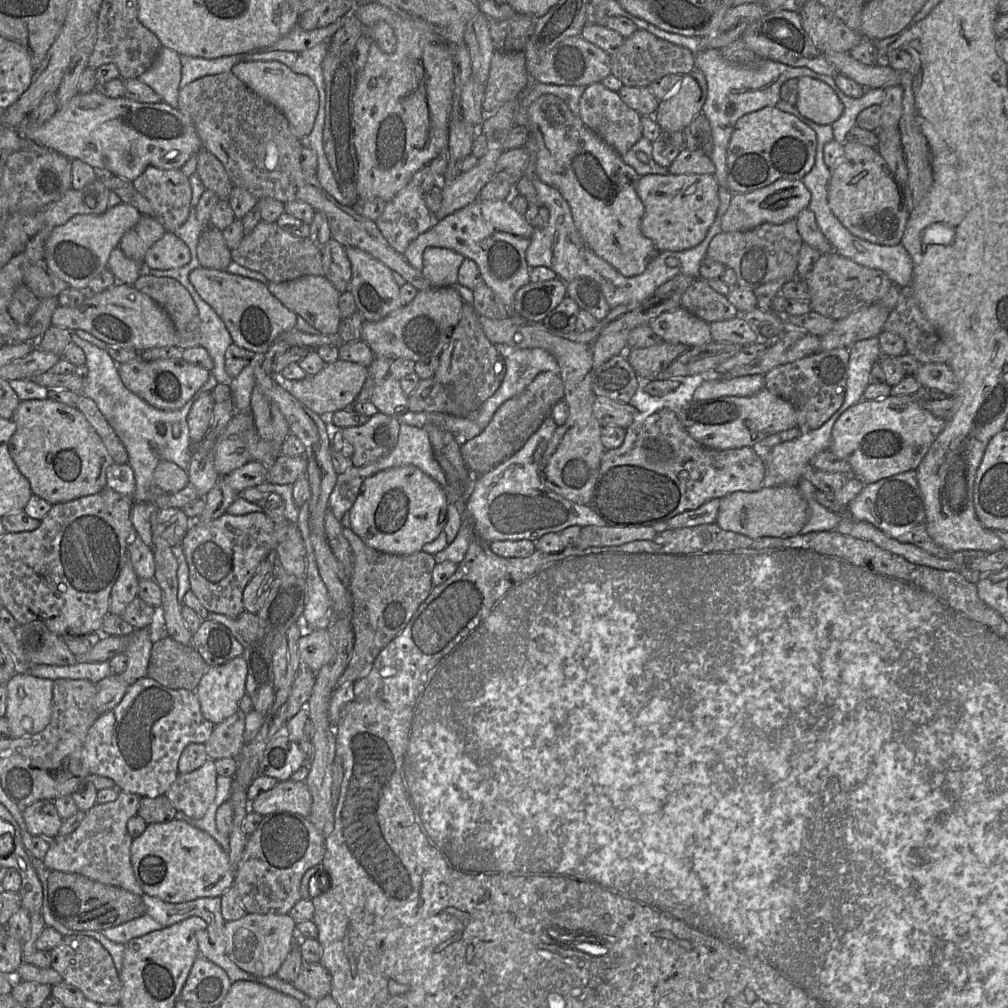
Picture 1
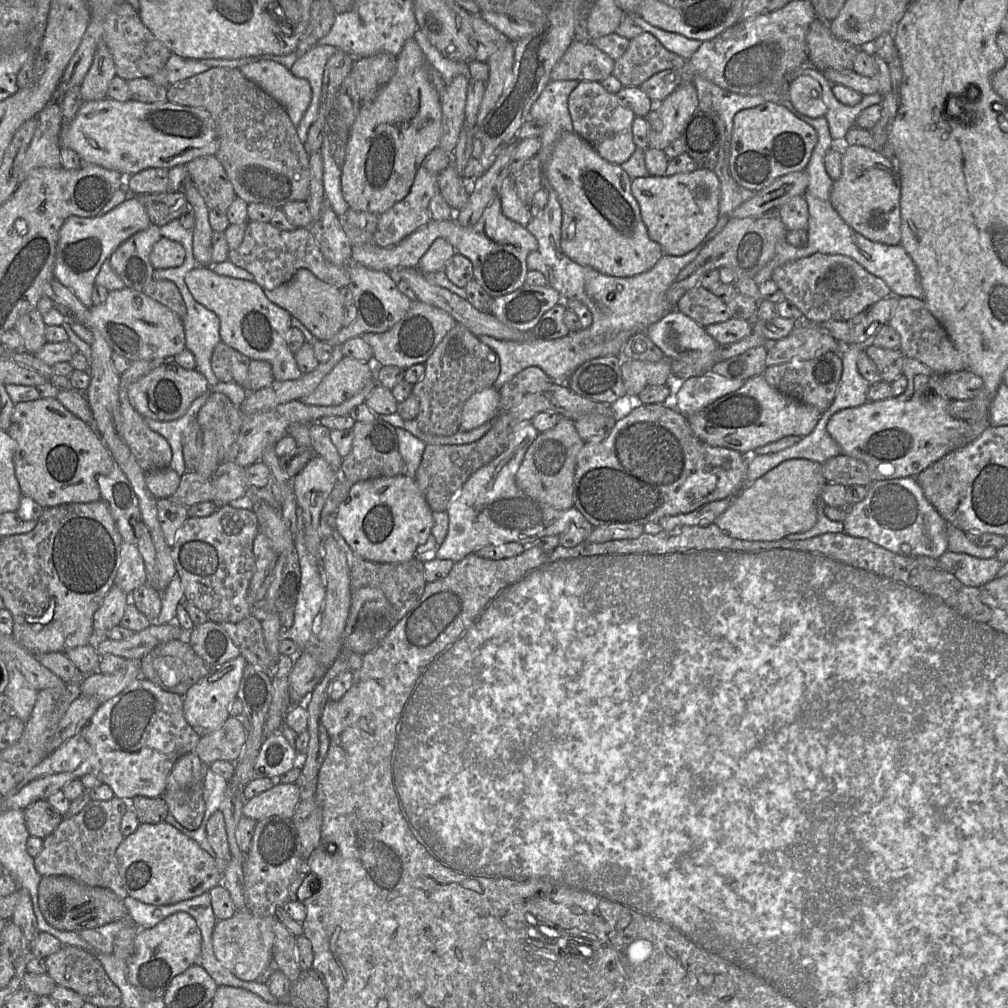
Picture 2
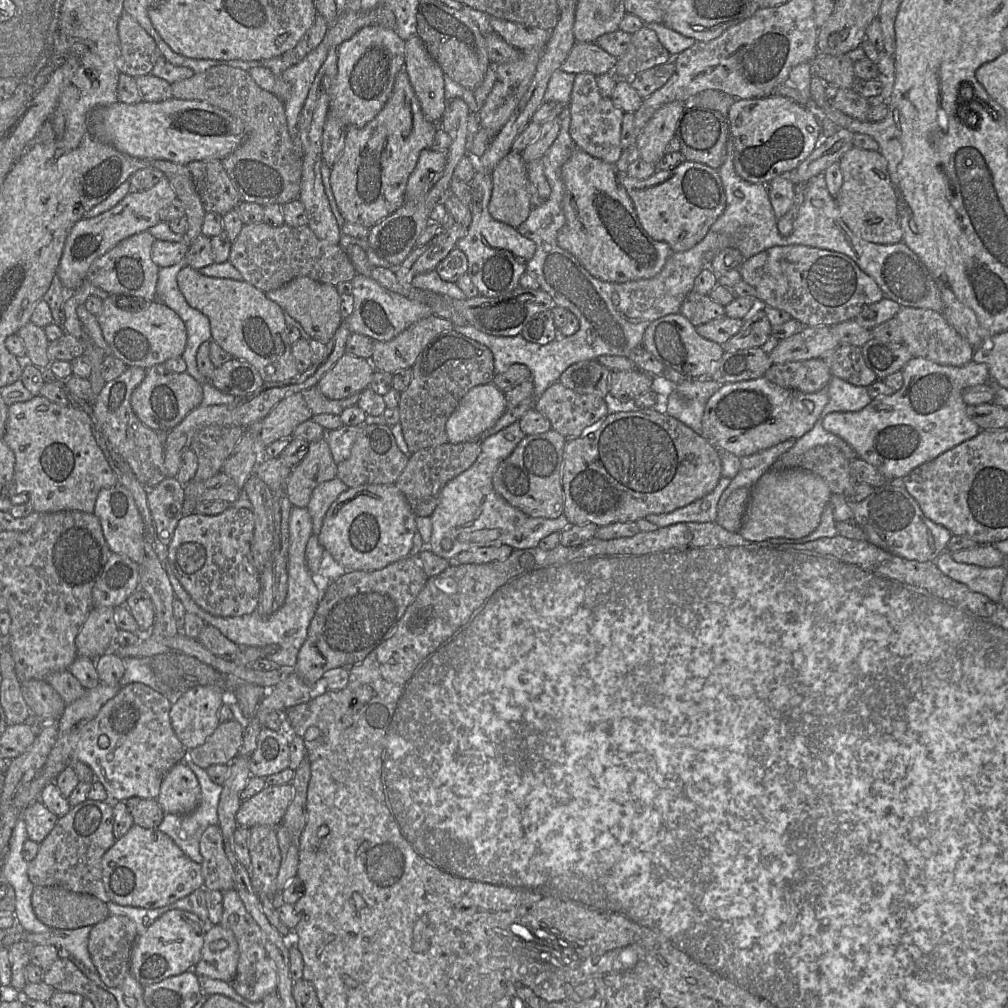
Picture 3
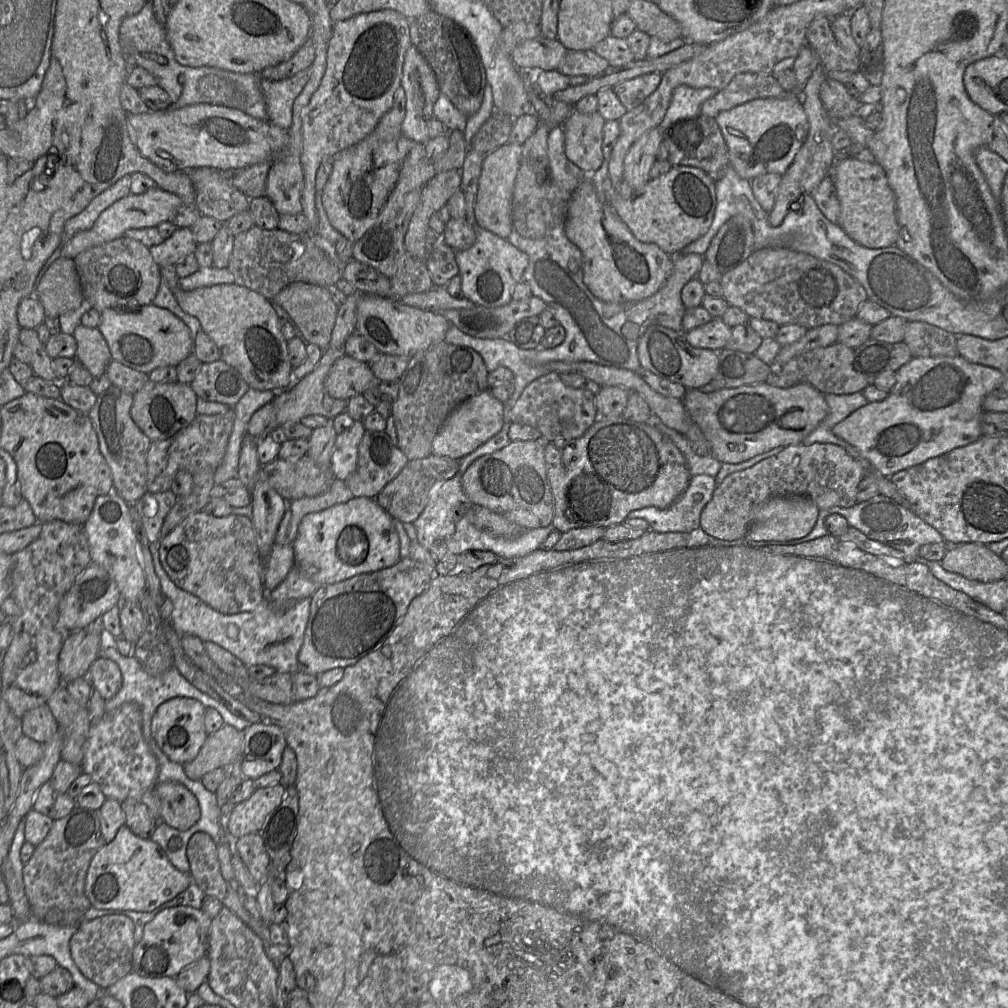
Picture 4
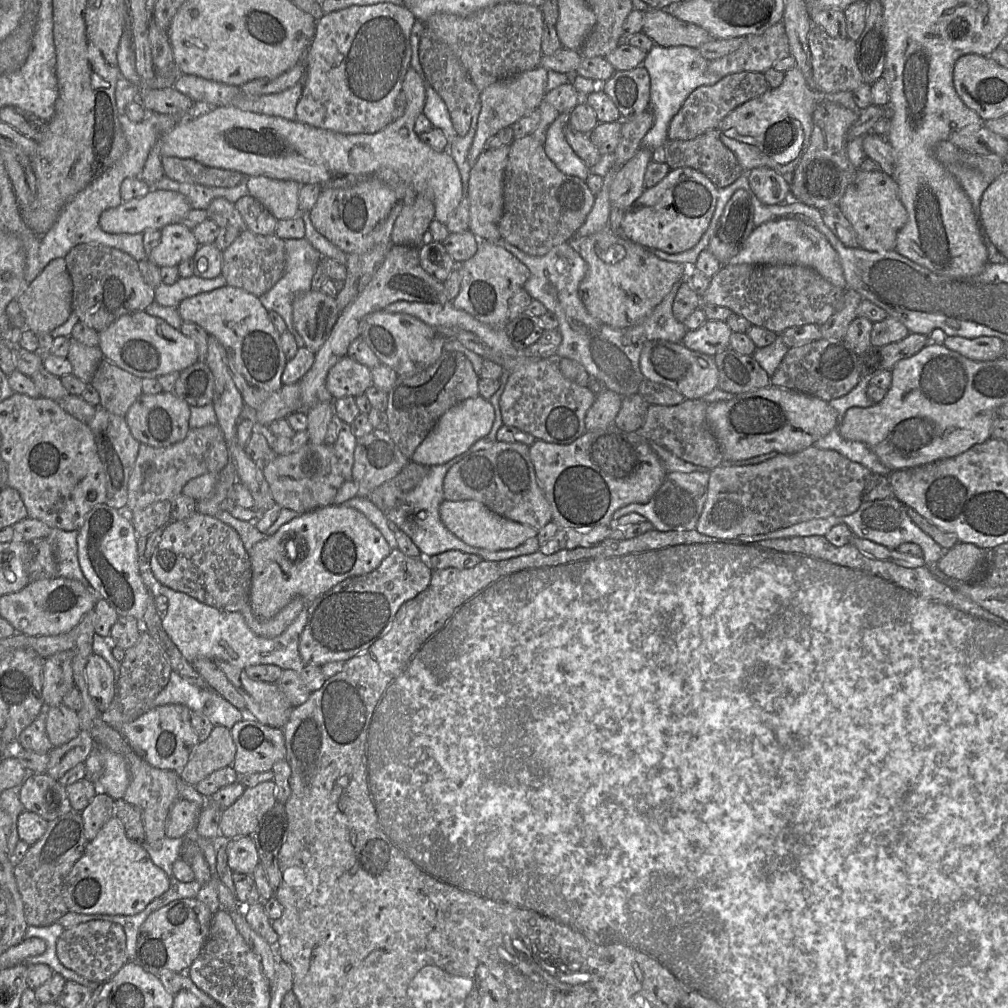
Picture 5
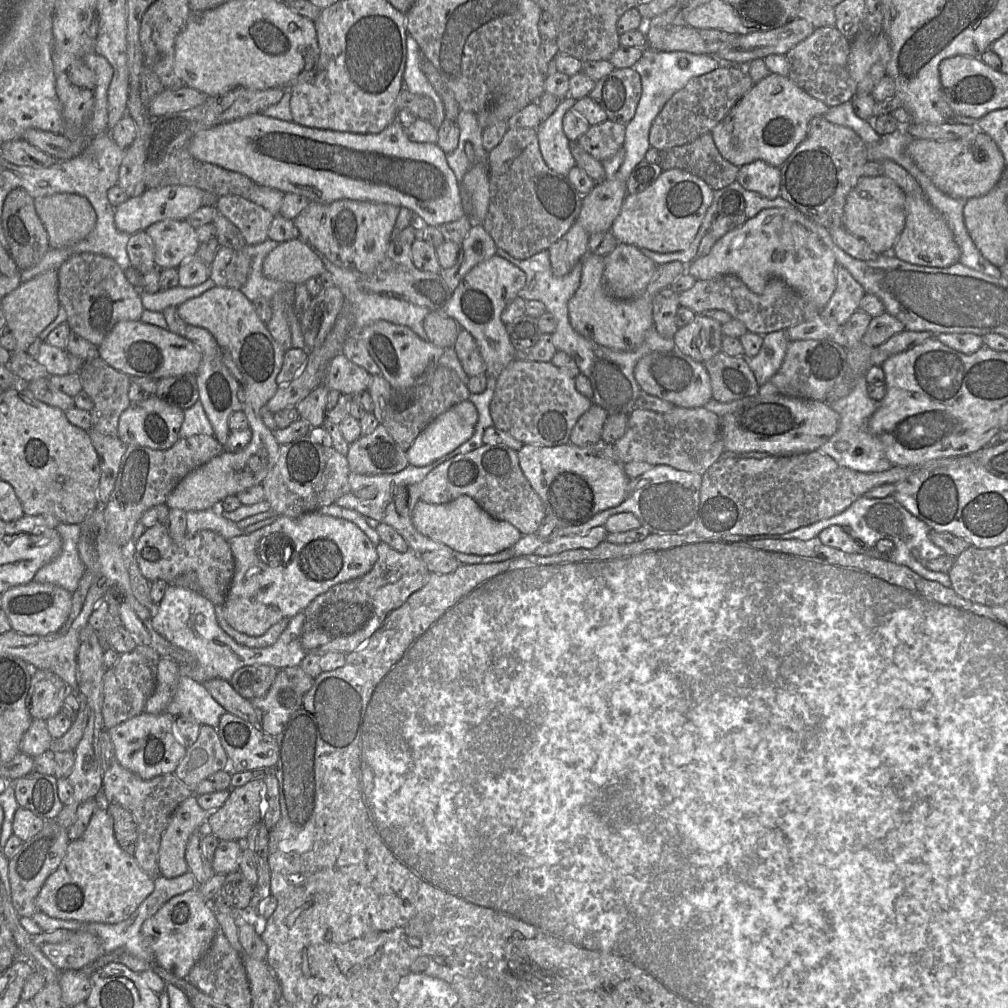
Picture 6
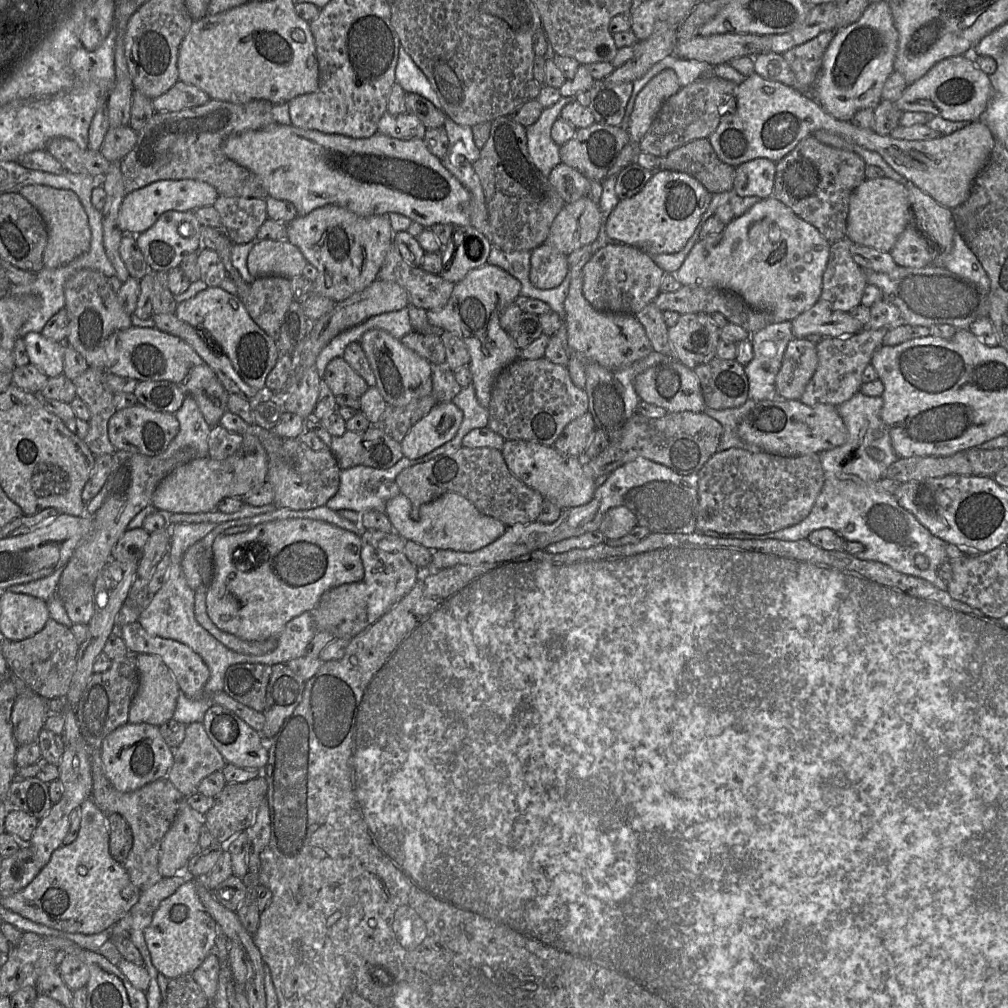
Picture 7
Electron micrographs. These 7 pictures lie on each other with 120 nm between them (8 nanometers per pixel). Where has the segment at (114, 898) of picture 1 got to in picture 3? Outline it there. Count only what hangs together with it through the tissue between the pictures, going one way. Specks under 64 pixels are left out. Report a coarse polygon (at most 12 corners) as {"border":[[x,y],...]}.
{"border":[[35,886],[38,920],[54,929],[94,926],[107,902],[58,886]]}

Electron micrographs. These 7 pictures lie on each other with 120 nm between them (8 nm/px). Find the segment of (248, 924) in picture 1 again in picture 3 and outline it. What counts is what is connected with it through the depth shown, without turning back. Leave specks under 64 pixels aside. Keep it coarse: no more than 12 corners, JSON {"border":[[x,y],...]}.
{"border":[[218,923],[206,933],[199,977],[231,983],[238,942]]}

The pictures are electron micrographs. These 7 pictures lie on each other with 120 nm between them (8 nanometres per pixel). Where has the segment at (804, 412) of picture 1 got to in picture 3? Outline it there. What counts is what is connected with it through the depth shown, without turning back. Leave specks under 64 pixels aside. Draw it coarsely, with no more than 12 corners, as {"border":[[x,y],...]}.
{"border":[[822,358],[773,364],[764,376],[803,393],[832,378]]}

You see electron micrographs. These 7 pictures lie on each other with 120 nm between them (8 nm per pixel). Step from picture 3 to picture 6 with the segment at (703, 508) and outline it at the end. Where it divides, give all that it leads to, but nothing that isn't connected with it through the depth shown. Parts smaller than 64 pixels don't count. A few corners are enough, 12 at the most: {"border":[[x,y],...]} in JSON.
{"border":[[655,465],[627,498],[547,538],[522,535],[514,556],[632,513],[651,534],[693,532],[702,475]]}

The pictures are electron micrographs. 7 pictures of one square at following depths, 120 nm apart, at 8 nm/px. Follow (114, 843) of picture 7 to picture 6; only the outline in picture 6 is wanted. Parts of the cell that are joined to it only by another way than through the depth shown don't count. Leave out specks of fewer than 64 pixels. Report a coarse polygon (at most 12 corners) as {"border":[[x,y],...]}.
{"border":[[107,804],[114,835],[123,851],[134,855],[137,823],[129,810]]}

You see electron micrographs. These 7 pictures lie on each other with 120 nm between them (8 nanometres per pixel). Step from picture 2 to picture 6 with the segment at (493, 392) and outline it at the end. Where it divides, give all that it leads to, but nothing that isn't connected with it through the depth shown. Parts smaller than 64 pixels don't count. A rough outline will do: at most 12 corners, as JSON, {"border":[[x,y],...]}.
{"border":[[460,402],[406,451],[426,466],[471,438],[478,411]]}

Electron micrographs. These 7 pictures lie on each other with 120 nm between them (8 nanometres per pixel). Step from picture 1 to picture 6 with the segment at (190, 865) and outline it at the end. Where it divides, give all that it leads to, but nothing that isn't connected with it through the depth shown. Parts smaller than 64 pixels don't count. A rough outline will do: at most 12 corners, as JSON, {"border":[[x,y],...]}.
{"border":[[107,801],[37,898],[52,918],[116,924],[155,881],[119,846]]}

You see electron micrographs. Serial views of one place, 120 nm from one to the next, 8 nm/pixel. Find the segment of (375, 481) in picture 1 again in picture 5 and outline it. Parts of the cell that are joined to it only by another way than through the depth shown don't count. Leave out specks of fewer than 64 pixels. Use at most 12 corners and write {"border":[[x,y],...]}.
{"border":[[353,507],[301,513],[248,552],[270,619],[391,550]]}

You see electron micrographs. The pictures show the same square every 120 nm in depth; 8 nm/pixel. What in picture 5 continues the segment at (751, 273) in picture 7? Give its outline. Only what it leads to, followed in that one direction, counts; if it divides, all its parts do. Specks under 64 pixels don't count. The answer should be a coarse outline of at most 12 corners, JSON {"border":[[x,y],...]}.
{"border":[[793,218],[755,227],[729,264],[801,265],[847,287],[816,228]]}

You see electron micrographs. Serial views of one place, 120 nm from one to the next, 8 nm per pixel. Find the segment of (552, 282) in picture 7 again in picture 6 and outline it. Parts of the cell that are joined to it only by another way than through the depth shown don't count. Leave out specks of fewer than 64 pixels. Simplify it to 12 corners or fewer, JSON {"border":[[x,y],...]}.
{"border":[[574,225],[547,250],[561,277],[587,254],[590,235]]}

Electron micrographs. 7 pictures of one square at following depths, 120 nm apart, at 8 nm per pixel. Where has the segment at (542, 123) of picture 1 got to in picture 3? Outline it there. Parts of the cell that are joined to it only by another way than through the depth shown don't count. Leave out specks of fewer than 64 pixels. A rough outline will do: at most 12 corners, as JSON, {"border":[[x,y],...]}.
{"border":[[615,163],[562,166],[558,246],[593,277],[656,276],[672,250],[642,227]]}

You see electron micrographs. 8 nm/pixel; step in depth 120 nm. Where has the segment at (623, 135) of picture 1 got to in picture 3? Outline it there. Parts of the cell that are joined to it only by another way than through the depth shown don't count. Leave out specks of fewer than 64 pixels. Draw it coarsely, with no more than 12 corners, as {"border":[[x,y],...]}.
{"border":[[575,75],[569,134],[606,163],[623,153],[625,112],[597,77]]}

